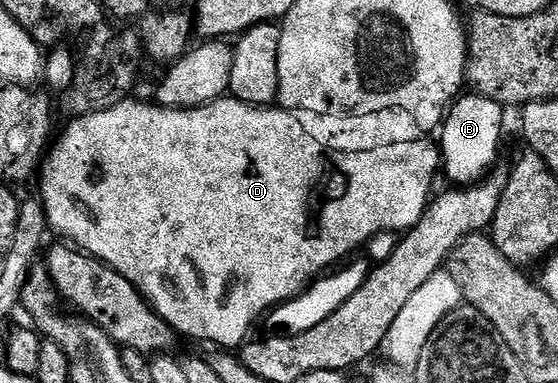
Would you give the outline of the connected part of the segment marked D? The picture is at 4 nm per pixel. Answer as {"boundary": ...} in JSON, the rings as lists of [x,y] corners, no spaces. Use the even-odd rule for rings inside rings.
{"boundary":[[[130,98],[123,101],[121,104],[116,104],[110,108],[105,108],[101,112],[88,112],[85,116],[77,116],[65,128],[65,133],[57,140],[57,145],[48,149],[47,155],[43,160],[43,167],[40,169],[39,177],[41,176],[41,193],[39,199],[42,206],[45,208],[45,219],[49,221],[49,227],[55,233],[61,235],[62,241],[68,242],[70,245],[76,246],[80,251],[87,256],[94,256],[97,260],[101,260],[108,266],[114,268],[119,274],[123,274],[123,278],[127,278],[132,284],[141,291],[142,296],[149,301],[150,308],[163,317],[174,332],[182,337],[190,336],[193,340],[206,340],[209,344],[222,344],[222,349],[233,350],[238,346],[246,343],[245,335],[249,332],[249,327],[259,321],[270,310],[278,305],[284,305],[286,302],[297,296],[312,281],[314,278],[320,277],[328,264],[333,264],[336,260],[344,258],[348,252],[356,250],[360,244],[368,242],[372,236],[377,236],[380,232],[397,232],[396,234],[404,233],[410,228],[414,228],[419,222],[419,218],[425,213],[425,208],[428,206],[431,199],[431,193],[434,191],[433,179],[439,176],[439,169],[442,167],[442,156],[436,143],[428,144],[428,139],[412,140],[411,142],[395,142],[391,146],[379,146],[375,150],[367,150],[366,152],[330,152],[323,147],[319,142],[315,142],[315,138],[311,138],[311,134],[307,134],[304,123],[292,111],[286,110],[280,106],[258,106],[255,104],[244,104],[241,100],[232,98],[222,98],[220,100],[212,100],[210,104],[204,104],[198,108],[163,108],[156,102],[150,104],[140,104],[136,98]]]}

